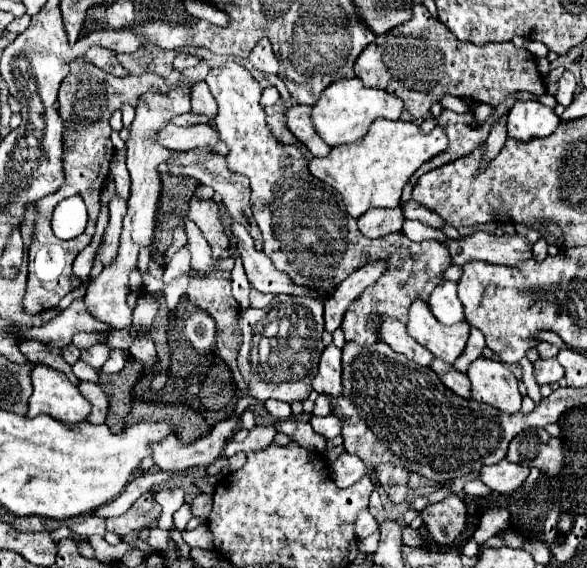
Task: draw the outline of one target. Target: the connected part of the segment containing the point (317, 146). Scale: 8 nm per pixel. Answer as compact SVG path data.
M296 105L286 109L284 113L286 117L286 127L288 131L302 143L308 147L308 151L314 157L326 157L330 153L330 147L318 137L318 133L314 131L312 123L310 123L310 105Z

